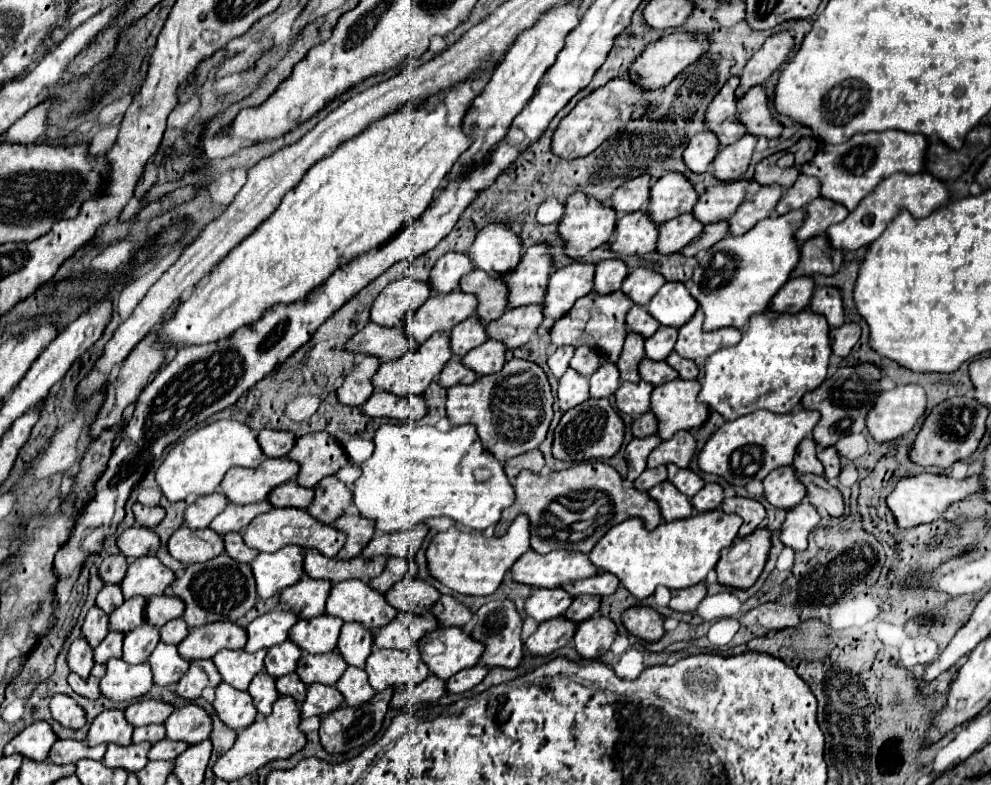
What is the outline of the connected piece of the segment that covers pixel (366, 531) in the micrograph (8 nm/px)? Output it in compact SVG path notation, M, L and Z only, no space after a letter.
M340 516L332 526L336 526L340 532L346 534L346 544L336 554L340 560L350 560L362 552L362 548L370 542L374 528L372 520L364 520L362 516Z

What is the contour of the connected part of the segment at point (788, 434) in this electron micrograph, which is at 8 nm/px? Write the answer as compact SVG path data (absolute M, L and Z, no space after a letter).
M794 410L776 416L774 412L752 412L722 424L704 444L698 454L698 468L706 474L716 474L732 486L746 486L750 480L764 480L768 472L790 466L792 456L804 436L810 436L818 424L820 414L814 410Z

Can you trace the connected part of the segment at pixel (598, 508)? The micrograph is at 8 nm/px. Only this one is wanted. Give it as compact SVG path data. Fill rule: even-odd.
M584 462L578 464L570 470L560 470L560 472L550 472L546 476L542 474L530 474L530 472L520 472L520 476L514 482L516 490L516 500L512 506L508 506L502 512L500 522L496 524L494 536L504 536L512 520L520 514L530 518L530 548L538 554L548 554L552 550L578 550L578 552L590 552L592 546L616 524L628 520L628 518L640 518L644 522L646 530L654 530L660 524L660 512L656 512L656 504L648 500L646 492L636 492L636 488L628 488L620 474L604 464L604 462ZM574 492L582 492L582 516L580 516L580 540L578 542L568 542L570 528L560 524L556 516L548 512L548 506L560 498L560 496L570 496ZM542 530L546 530L550 536L542 538Z

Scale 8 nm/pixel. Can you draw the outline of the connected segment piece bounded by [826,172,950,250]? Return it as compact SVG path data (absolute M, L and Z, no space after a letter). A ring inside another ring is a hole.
M924 172L912 174L912 176L904 176L904 174L888 176L888 180L882 180L874 188L874 192L870 192L864 200L860 200L856 210L850 212L846 220L828 228L826 238L828 238L830 246L836 248L836 250L858 250L858 248L874 242L886 230L888 222L900 210L906 208L914 218L924 218L932 210L946 204L948 200L950 200L950 194L948 194L946 184L940 184L940 180L932 180L932 176L924 176Z

